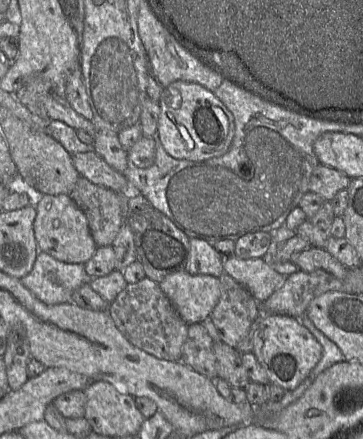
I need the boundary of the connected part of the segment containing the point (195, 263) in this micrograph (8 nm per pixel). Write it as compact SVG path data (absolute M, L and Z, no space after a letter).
M189 238L190 257L186 271L192 275L205 274L219 277L224 273L224 259L207 241Z

